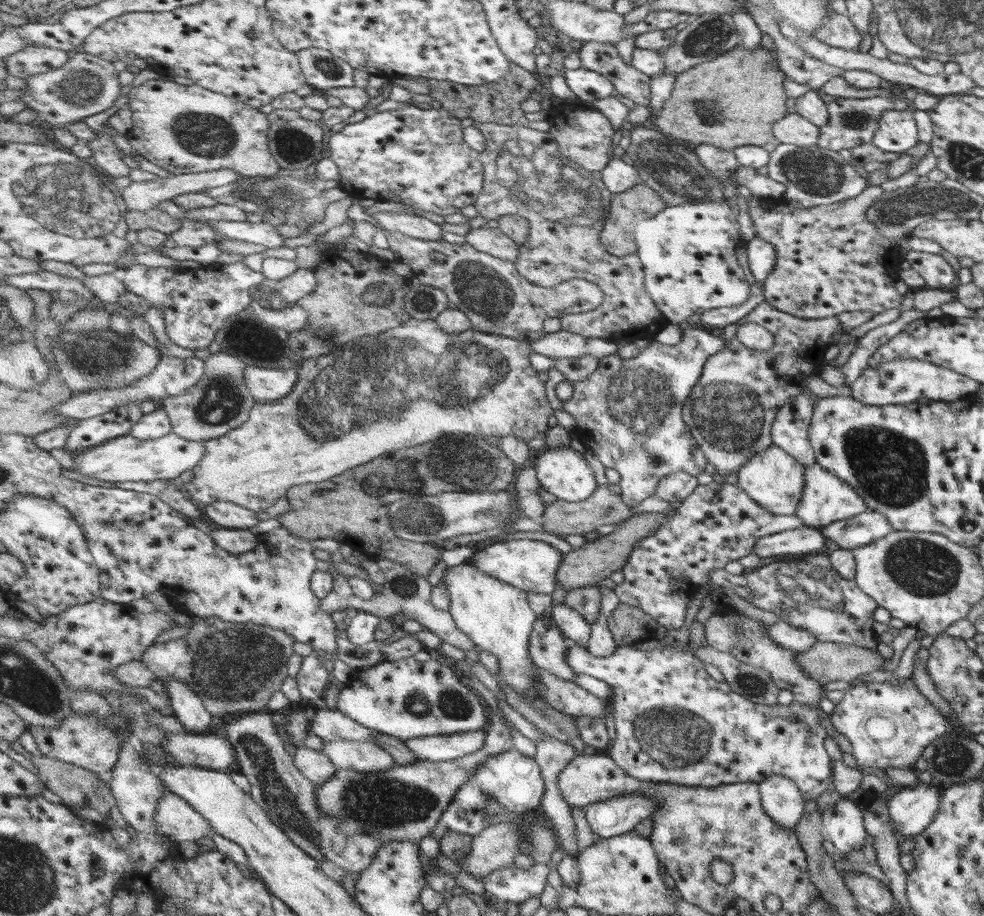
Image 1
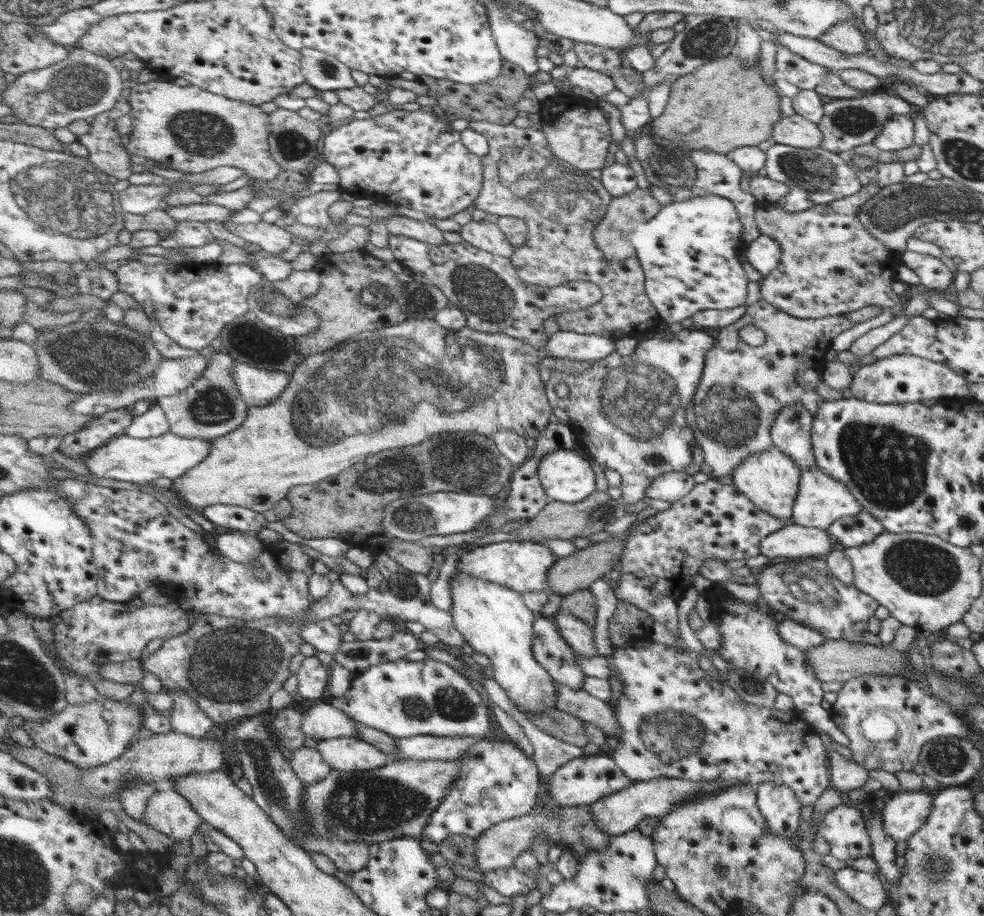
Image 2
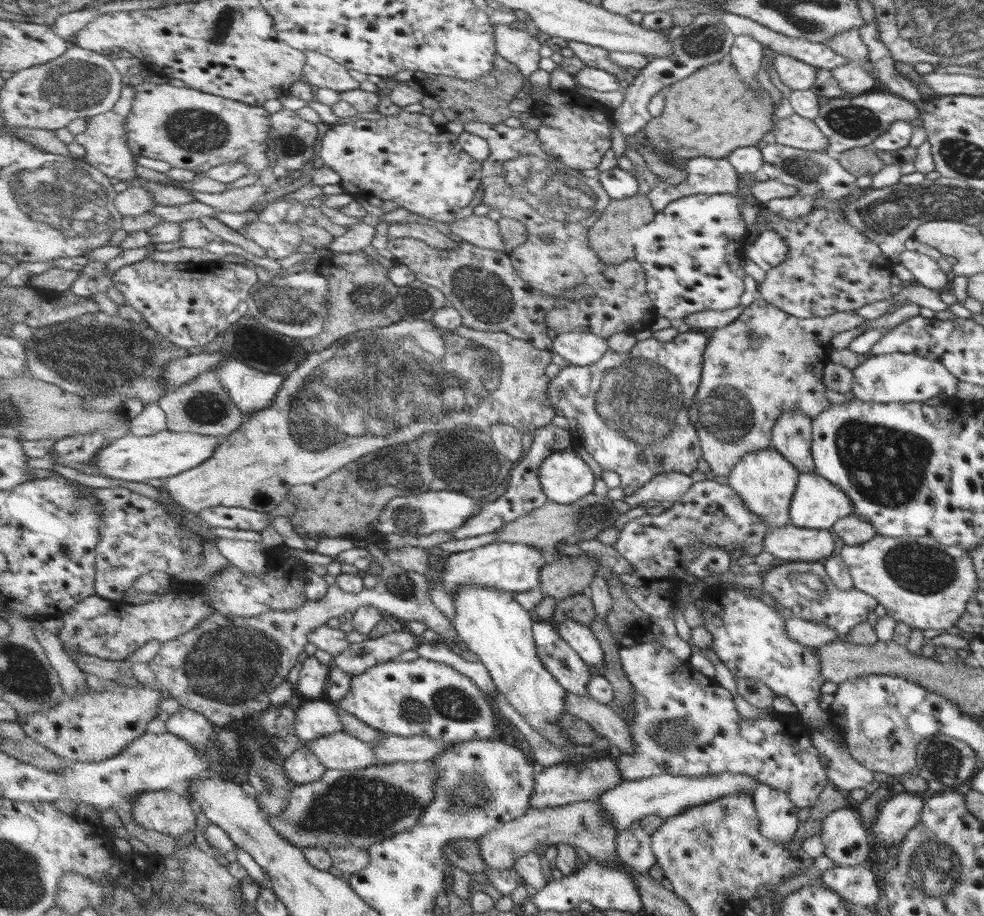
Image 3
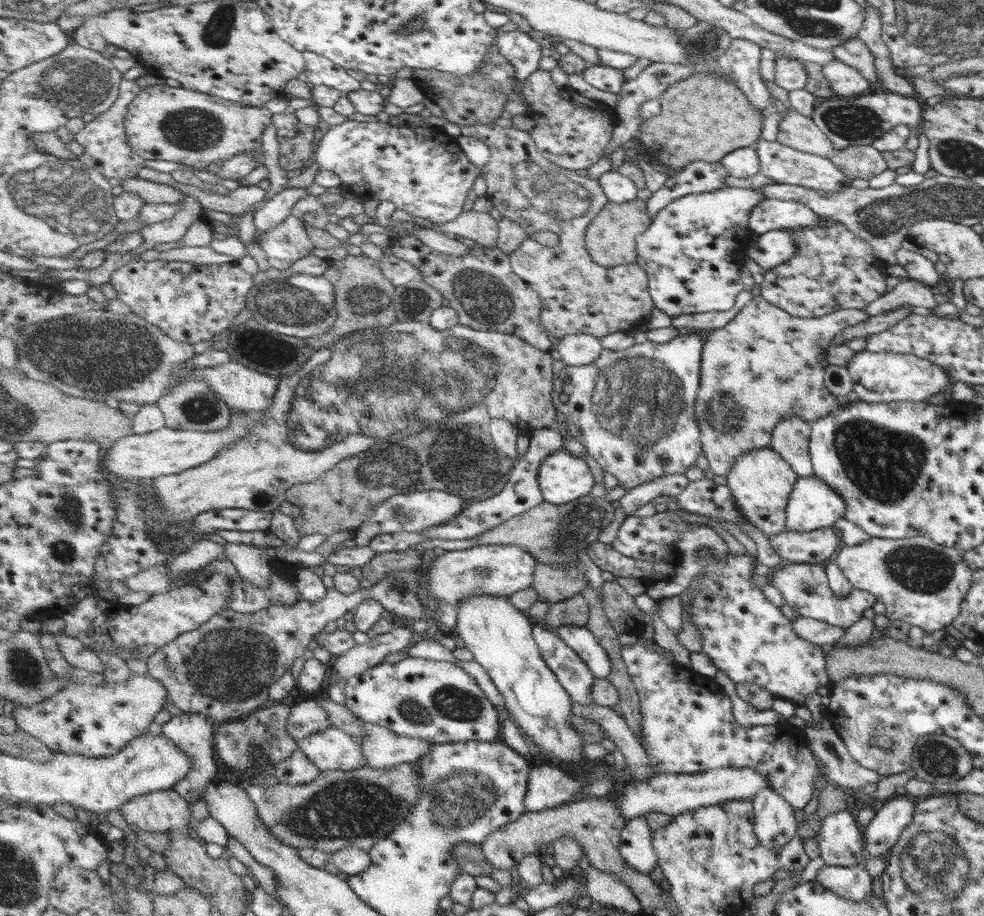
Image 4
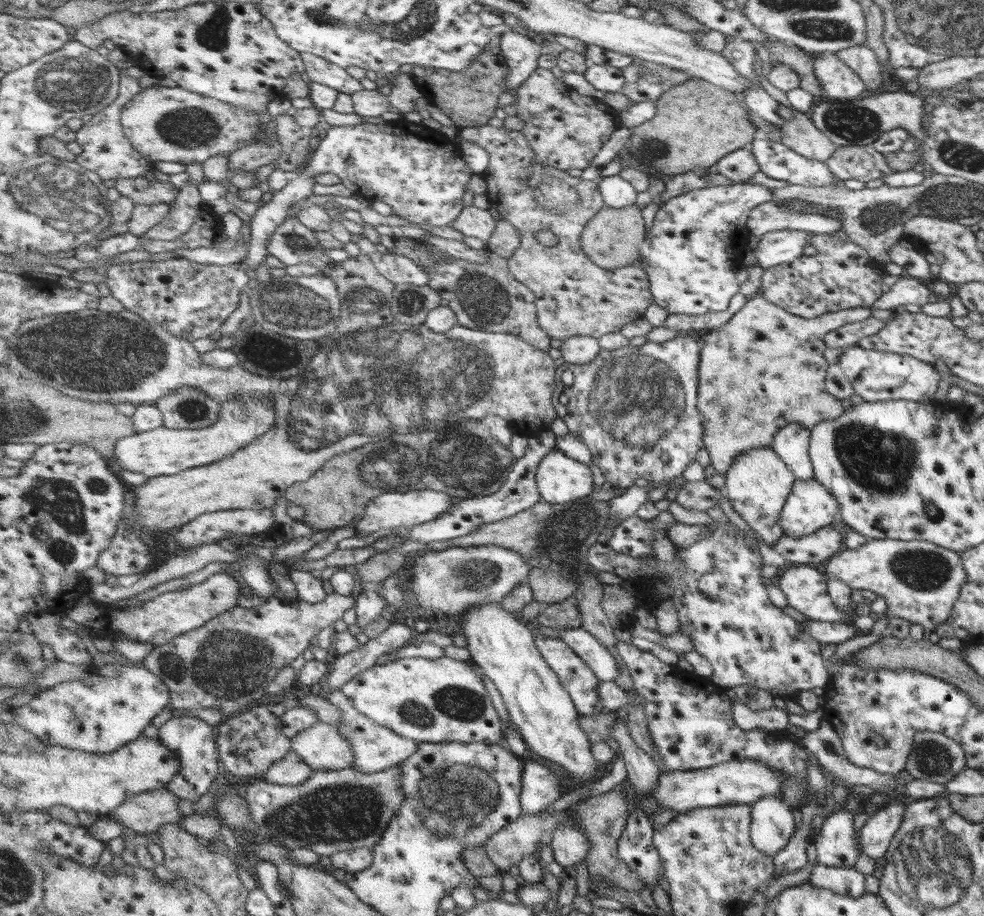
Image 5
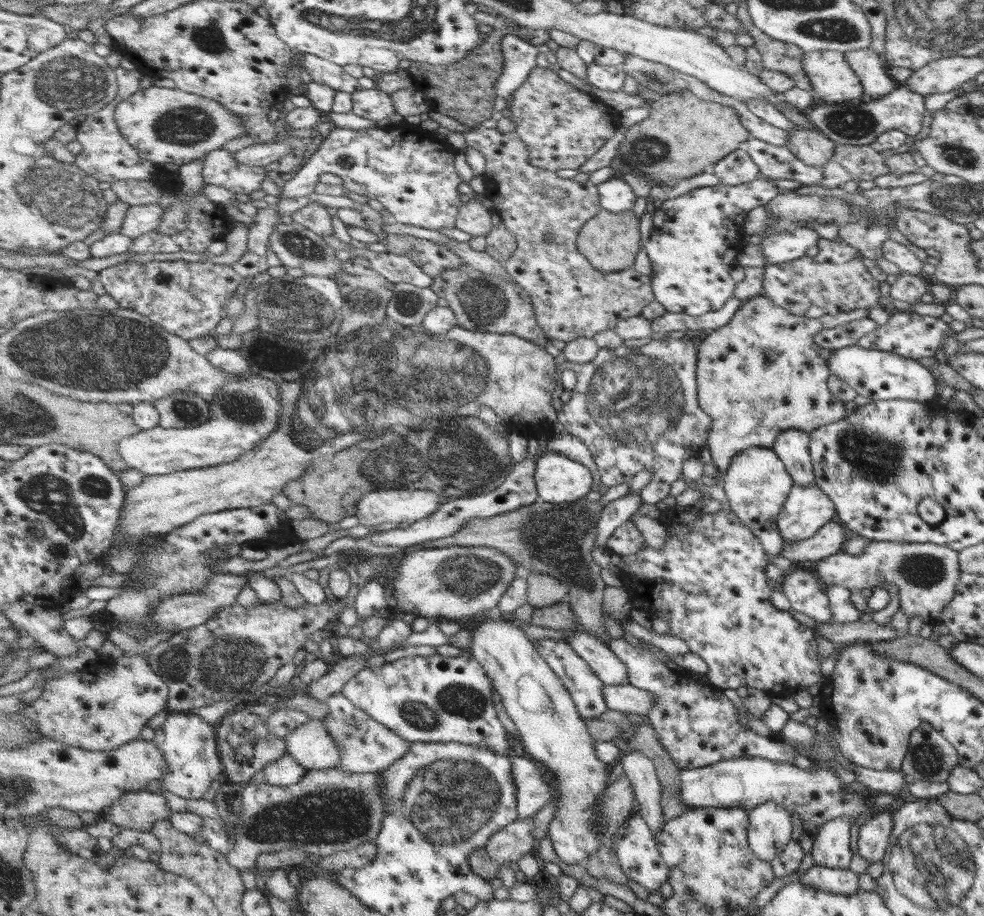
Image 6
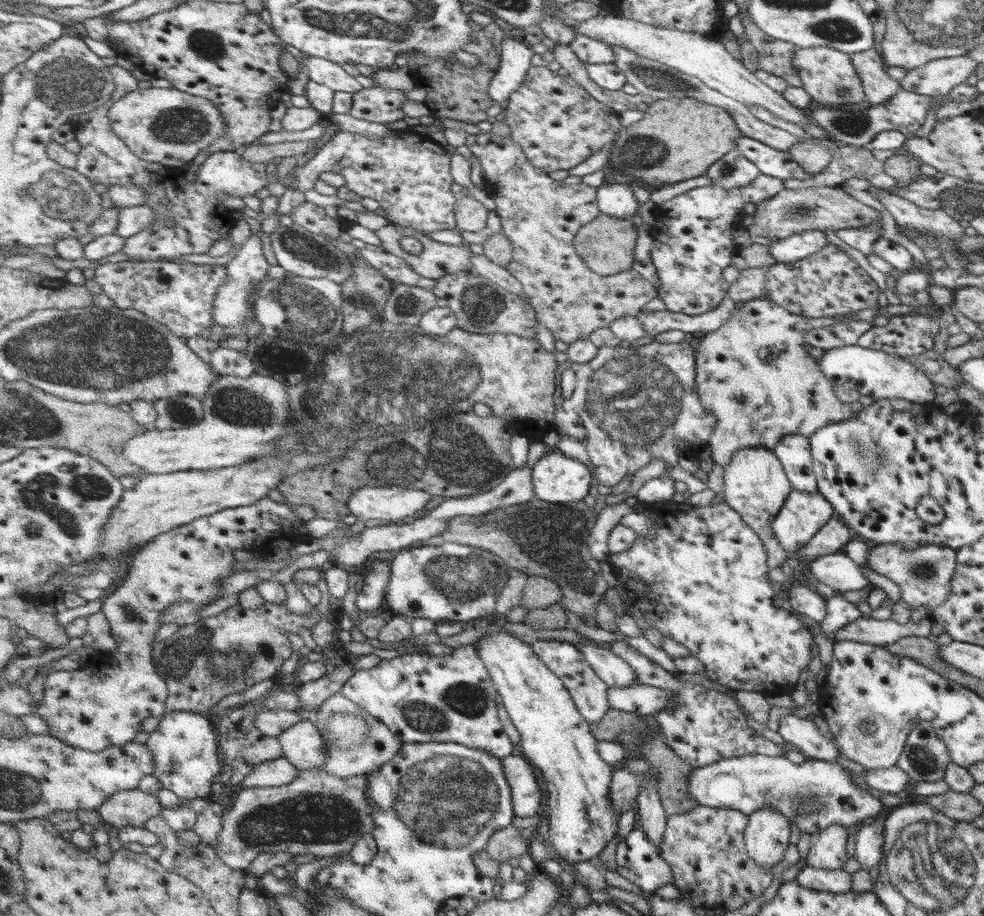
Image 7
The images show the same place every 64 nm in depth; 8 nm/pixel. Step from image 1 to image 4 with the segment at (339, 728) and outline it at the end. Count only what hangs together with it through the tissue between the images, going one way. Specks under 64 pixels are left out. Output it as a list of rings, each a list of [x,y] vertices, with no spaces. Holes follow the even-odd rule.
[[[299,700],[291,707],[286,730],[297,742],[317,730],[324,730],[332,726],[325,713],[325,708],[311,700]]]

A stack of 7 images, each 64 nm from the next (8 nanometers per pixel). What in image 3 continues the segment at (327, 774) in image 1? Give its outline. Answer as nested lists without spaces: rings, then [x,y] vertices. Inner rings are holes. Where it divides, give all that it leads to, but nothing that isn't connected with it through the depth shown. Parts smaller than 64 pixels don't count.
[[[303,746],[288,756],[283,762],[285,776],[293,785],[308,784],[318,781],[326,774],[327,768],[321,760],[311,752],[311,748]]]

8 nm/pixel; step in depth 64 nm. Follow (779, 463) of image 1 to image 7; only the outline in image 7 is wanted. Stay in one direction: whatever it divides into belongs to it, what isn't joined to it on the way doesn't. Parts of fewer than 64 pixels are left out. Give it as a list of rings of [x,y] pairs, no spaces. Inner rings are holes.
[[[743,447],[734,453],[730,464],[725,465],[722,469],[724,503],[731,504],[729,507],[735,512],[743,512],[743,520],[751,524],[751,528],[762,541],[768,568],[781,568],[783,560],[786,560],[789,554],[779,546],[771,530],[771,519],[775,517],[791,490],[781,470],[781,465],[771,451],[762,447]]]

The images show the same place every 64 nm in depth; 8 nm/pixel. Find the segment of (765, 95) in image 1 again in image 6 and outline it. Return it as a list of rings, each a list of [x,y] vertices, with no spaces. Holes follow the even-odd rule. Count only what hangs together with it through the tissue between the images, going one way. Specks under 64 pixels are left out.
[[[689,90],[683,94],[673,92],[673,94],[658,96],[650,105],[648,117],[628,127],[625,132],[627,137],[619,147],[623,161],[630,165],[633,174],[643,176],[651,184],[659,185],[684,178],[689,179],[703,173],[731,151],[741,148],[741,144],[750,138],[750,134],[743,128],[733,108],[721,103],[701,100]]]

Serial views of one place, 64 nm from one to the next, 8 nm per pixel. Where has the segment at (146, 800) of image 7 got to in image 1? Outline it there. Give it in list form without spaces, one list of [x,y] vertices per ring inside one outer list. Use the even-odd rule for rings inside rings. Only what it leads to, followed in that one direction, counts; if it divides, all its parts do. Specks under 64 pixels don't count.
[[[167,791],[157,802],[155,822],[163,834],[170,836],[175,842],[196,842],[203,836],[212,836],[214,830],[209,830],[209,822],[202,813],[197,812],[187,800]]]

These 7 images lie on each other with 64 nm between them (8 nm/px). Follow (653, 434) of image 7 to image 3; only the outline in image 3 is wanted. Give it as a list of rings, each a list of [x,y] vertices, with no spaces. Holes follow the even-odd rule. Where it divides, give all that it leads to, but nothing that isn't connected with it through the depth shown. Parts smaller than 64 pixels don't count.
[[[699,330],[678,333],[667,342],[650,337],[639,341],[629,352],[609,350],[598,363],[589,367],[571,365],[551,379],[551,404],[561,409],[568,419],[568,428],[576,444],[590,452],[602,470],[612,470],[619,475],[624,496],[633,495],[655,475],[697,471],[701,444],[697,428],[691,424],[689,408],[699,392],[699,370],[702,370],[703,348],[706,346]]]

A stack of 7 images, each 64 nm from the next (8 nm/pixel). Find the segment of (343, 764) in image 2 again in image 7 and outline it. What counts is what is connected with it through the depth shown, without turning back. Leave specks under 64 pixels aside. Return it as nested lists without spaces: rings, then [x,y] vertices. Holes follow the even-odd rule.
[[[299,721],[297,724],[293,724],[278,737],[278,740],[283,746],[283,757],[287,758],[295,768],[319,769],[323,767],[323,763],[327,759],[329,747],[323,738],[323,733],[315,727],[313,721]]]

